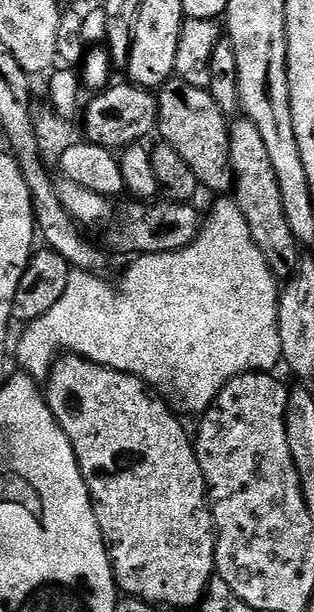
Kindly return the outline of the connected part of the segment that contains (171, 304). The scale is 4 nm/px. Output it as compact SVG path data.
M218 197L213 200L214 208L210 216L205 216L201 224L198 236L190 244L179 251L157 251L154 255L138 255L135 263L127 269L119 281L118 287L108 280L102 279L101 274L89 271L71 270L68 277L68 286L64 289L64 297L44 313L44 317L33 319L31 323L25 324L22 336L18 339L18 363L25 374L31 375L36 381L49 380L50 370L59 355L69 353L71 355L82 355L91 359L93 363L99 363L105 367L111 367L117 371L123 371L143 379L149 383L155 392L161 393L175 408L183 407L186 411L198 411L205 413L214 403L214 399L237 375L246 375L249 371L265 371L267 373L275 370L274 366L281 364L282 353L280 347L280 329L278 328L278 298L280 292L279 280L272 273L264 253L252 241L252 229L248 229L248 221L244 219L244 213L238 208L237 202L230 197Z

